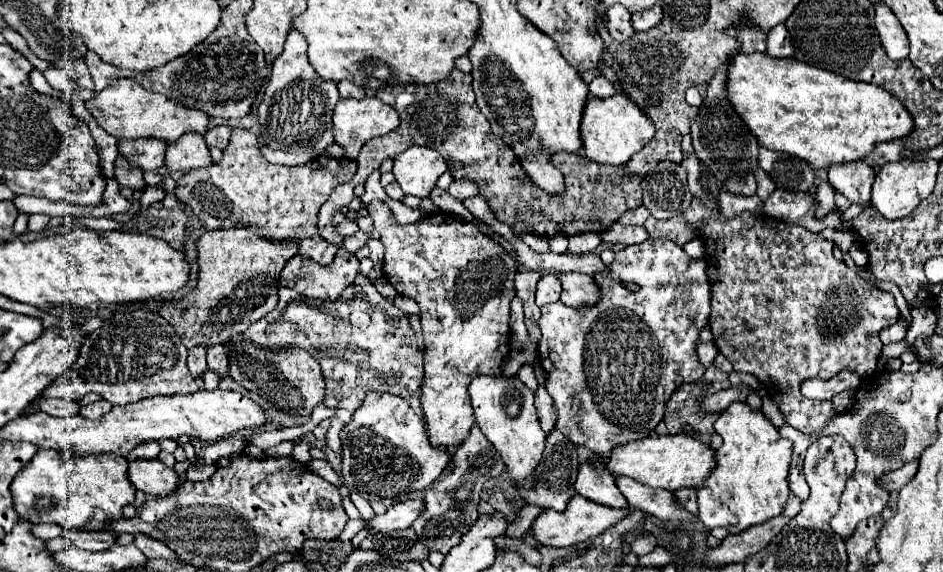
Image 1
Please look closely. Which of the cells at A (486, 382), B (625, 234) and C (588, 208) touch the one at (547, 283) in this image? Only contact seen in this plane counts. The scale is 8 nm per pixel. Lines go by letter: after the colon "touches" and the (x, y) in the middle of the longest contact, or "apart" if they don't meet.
A: apart
B: apart
C: apart

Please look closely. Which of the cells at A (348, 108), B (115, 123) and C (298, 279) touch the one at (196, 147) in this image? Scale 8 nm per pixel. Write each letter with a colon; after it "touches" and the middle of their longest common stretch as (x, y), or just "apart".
A: apart
B: touches (183, 135)
C: apart

